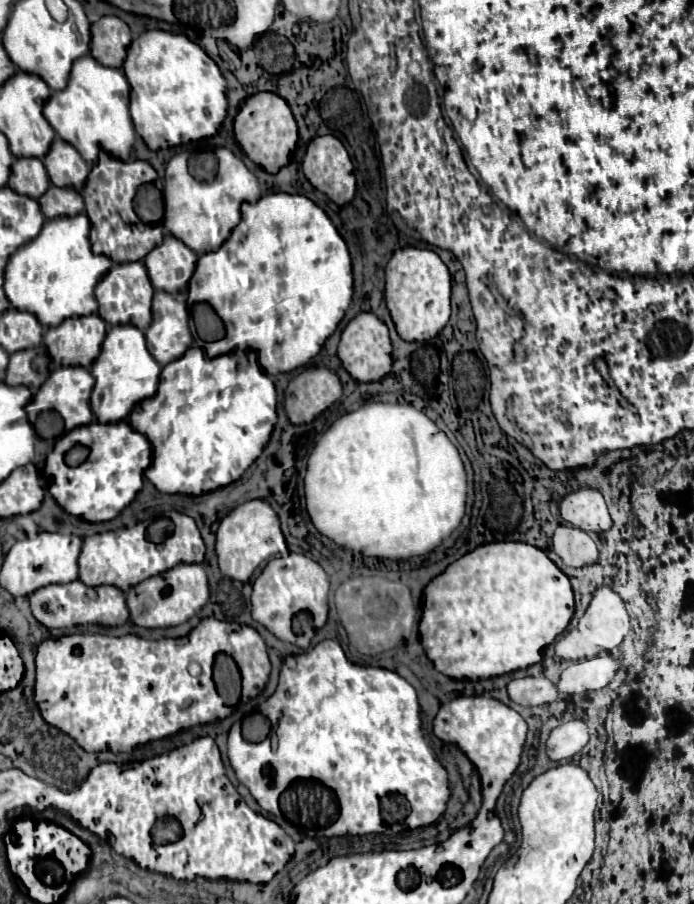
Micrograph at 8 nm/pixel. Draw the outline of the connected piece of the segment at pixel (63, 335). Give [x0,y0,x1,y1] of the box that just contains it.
[45,316,107,368]

